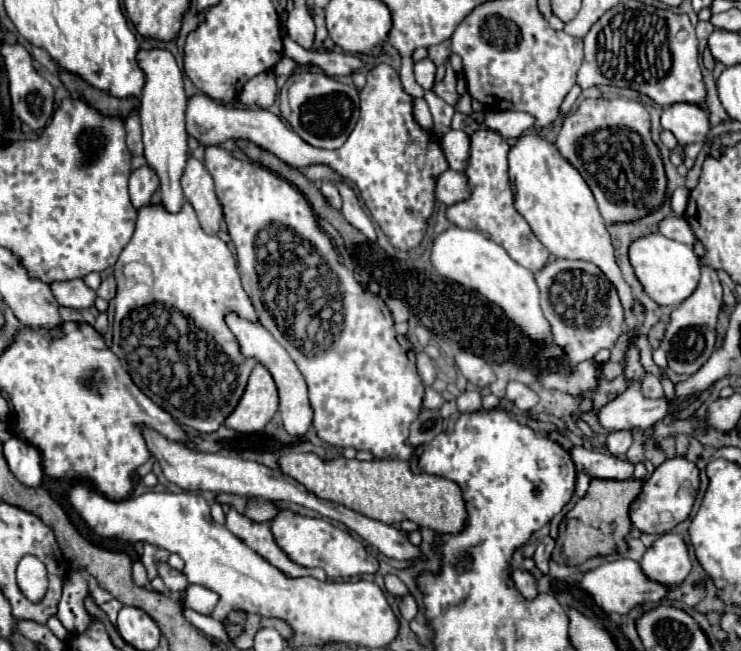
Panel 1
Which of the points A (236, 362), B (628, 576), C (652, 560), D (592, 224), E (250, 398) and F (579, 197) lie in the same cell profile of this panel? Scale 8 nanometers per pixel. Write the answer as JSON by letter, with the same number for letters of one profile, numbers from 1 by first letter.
{"A":1,"B":2,"C":3,"D":4,"E":5,"F":4}

